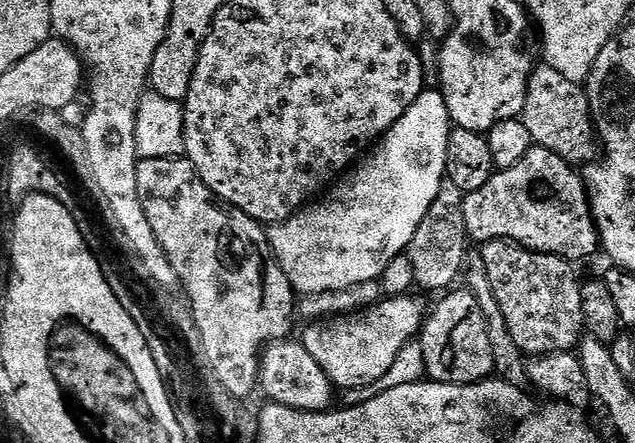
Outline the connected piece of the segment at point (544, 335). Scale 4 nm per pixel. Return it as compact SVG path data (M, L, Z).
M487 274L487 278L491 278L491 290L495 290L499 310L503 310L505 328L511 334L511 338L515 338L515 346L519 346L519 350L524 352L526 357L546 356L552 352L573 352L580 345L585 323L583 322L583 298L581 297L582 281L579 279L579 274L565 274L563 278L495 278L495 274Z

